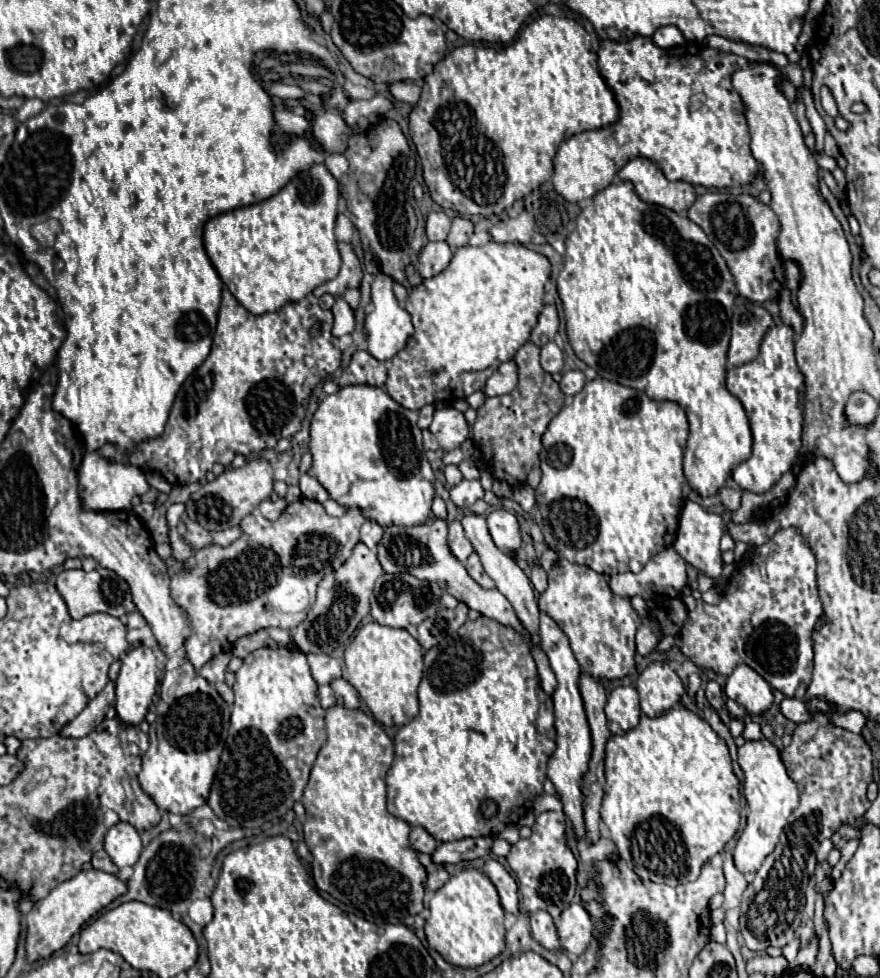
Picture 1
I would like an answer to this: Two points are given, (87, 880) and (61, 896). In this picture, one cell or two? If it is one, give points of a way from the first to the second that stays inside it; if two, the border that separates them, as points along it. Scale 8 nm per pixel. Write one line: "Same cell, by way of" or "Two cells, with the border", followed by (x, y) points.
Same cell, by way of (72, 887)

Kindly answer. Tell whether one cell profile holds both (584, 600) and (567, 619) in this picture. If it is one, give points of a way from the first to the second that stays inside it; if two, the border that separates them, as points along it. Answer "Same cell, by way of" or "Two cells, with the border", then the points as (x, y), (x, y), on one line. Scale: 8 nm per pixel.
Same cell, by way of (571, 606)

